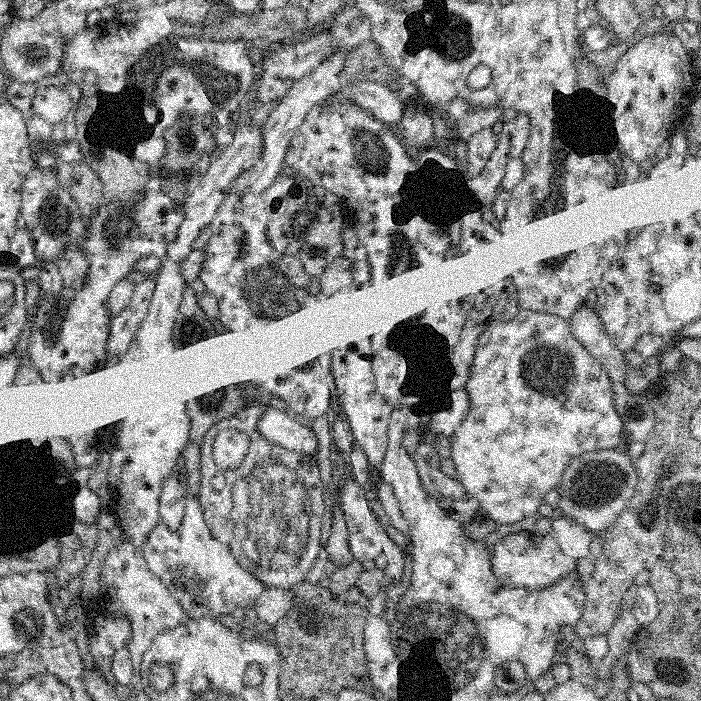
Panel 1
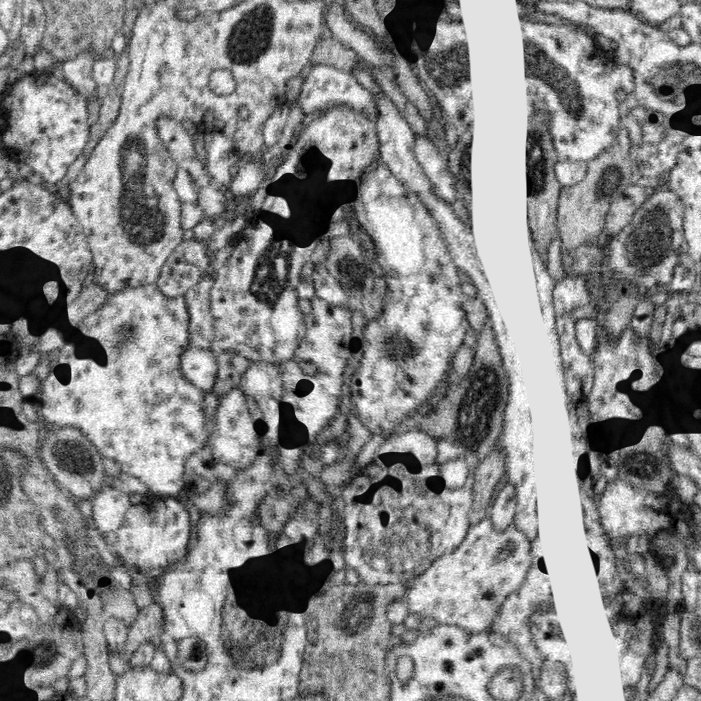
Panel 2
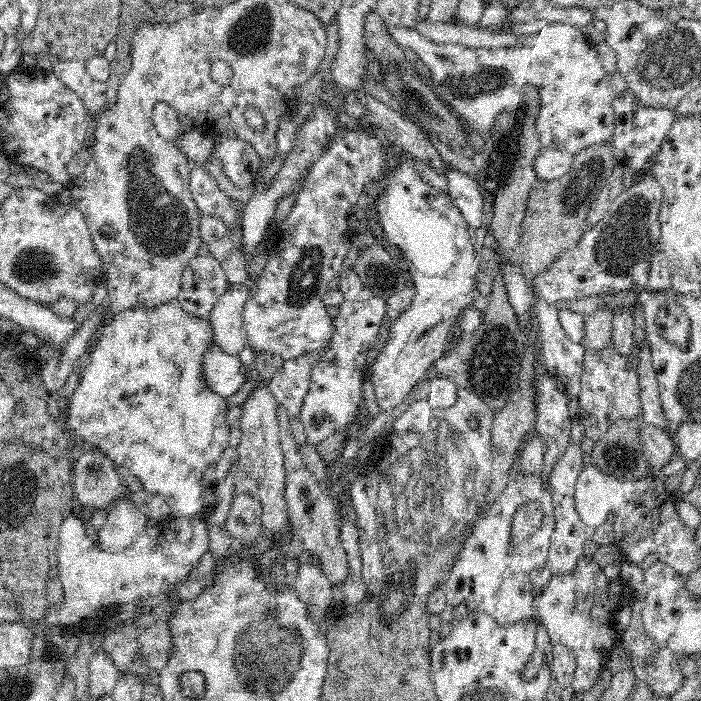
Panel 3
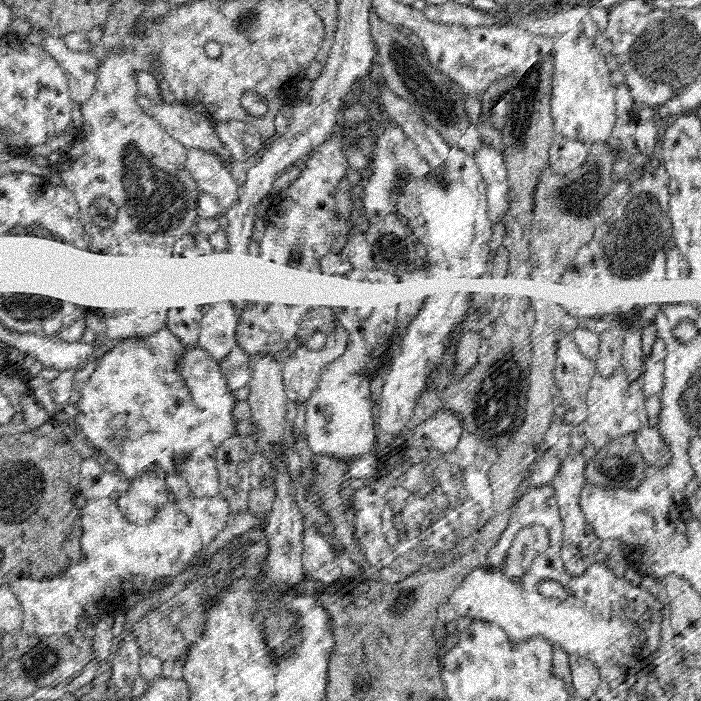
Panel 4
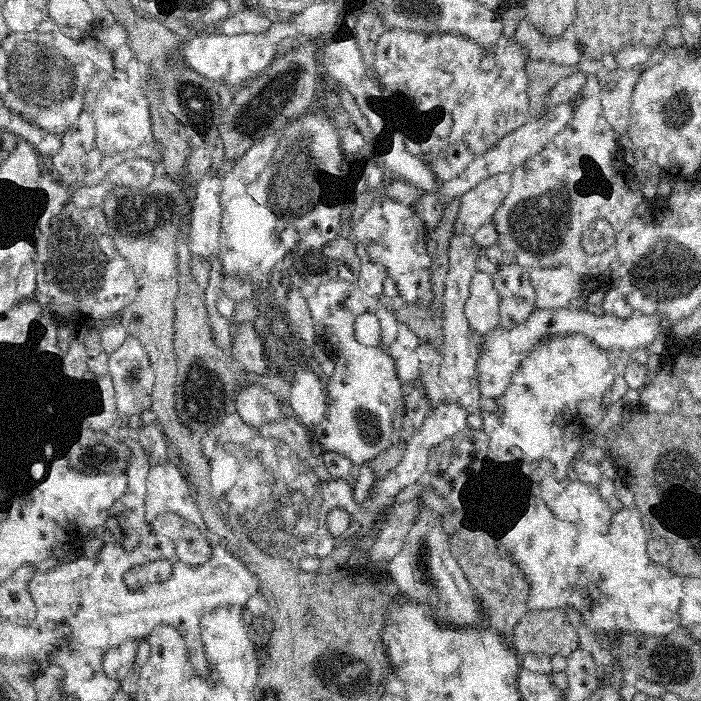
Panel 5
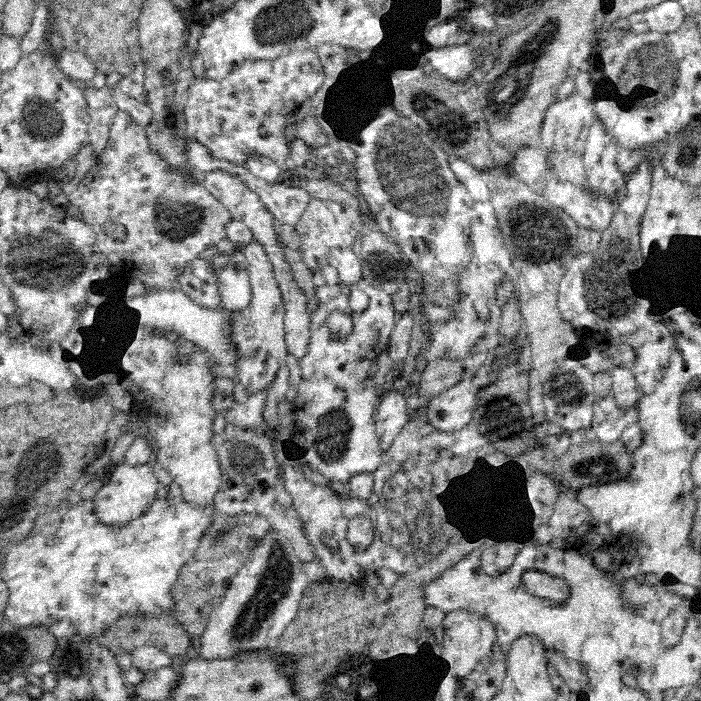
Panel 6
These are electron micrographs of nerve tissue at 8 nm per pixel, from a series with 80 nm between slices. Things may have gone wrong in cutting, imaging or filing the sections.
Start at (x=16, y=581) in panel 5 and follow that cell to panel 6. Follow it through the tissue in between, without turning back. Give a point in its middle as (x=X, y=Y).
(x=673, y=629)

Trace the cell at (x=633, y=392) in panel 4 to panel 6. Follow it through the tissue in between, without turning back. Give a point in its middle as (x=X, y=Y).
(x=609, y=423)

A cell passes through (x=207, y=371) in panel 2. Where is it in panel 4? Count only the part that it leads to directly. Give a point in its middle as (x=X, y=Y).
(x=201, y=371)

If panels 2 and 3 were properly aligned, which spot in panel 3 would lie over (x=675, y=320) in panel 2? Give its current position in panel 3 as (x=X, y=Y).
(x=659, y=319)

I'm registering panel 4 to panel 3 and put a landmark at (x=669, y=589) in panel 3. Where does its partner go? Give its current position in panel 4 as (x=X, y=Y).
(x=692, y=603)

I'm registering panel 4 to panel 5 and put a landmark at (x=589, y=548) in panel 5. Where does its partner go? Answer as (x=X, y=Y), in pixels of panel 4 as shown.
(x=114, y=554)

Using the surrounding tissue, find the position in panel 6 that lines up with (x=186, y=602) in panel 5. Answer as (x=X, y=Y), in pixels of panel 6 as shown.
(x=507, y=615)

